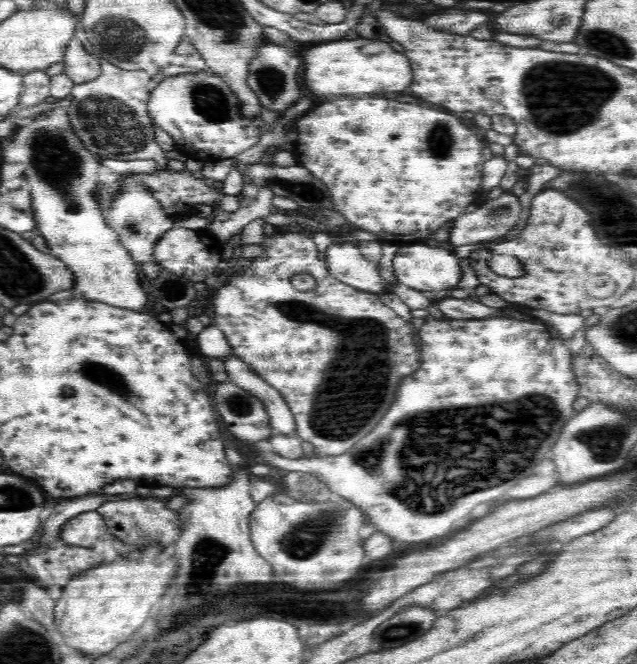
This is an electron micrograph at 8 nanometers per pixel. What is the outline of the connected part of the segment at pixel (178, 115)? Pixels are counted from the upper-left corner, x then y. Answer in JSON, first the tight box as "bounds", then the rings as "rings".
{"bounds":[146,69,271,164],"rings":[[[208,69],[206,71],[190,72],[190,74],[178,74],[178,76],[170,76],[169,78],[164,78],[161,81],[157,81],[155,87],[151,90],[151,95],[149,101],[146,103],[146,106],[149,116],[152,118],[154,124],[172,136],[174,148],[176,148],[180,154],[186,156],[186,158],[194,158],[194,160],[198,160],[198,162],[203,162],[204,164],[222,158],[231,158],[232,156],[240,154],[240,152],[244,152],[244,150],[248,150],[248,148],[252,148],[252,146],[256,146],[256,144],[260,142],[260,136],[262,136],[264,126],[269,126],[269,128],[271,127],[270,125],[266,125],[264,123],[261,116],[254,116],[254,118],[247,118],[247,116],[243,116],[243,114],[241,114],[241,105],[238,95],[230,89],[228,83],[221,80],[220,76],[217,76],[214,72],[209,72]]]}

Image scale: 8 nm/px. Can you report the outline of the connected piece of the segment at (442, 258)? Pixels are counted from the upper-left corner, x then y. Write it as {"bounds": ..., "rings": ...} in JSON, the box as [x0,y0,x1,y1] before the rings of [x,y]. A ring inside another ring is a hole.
{"bounds":[394,244,460,290],"rings":[[[412,244],[394,257],[394,272],[398,280],[416,290],[442,290],[460,282],[460,259],[448,250]]]}

